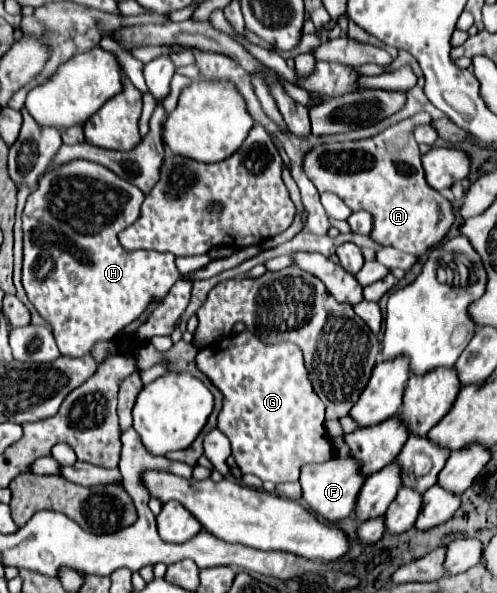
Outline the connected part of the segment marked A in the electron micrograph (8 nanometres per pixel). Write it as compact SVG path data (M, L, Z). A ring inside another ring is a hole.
M419 112L373 138L317 144L303 156L303 172L321 194L333 192L353 212L365 210L375 216L373 238L379 244L423 256L445 238L455 220L451 204L437 190L431 190L423 178L421 154L413 138L413 128L429 122L431 116Z

